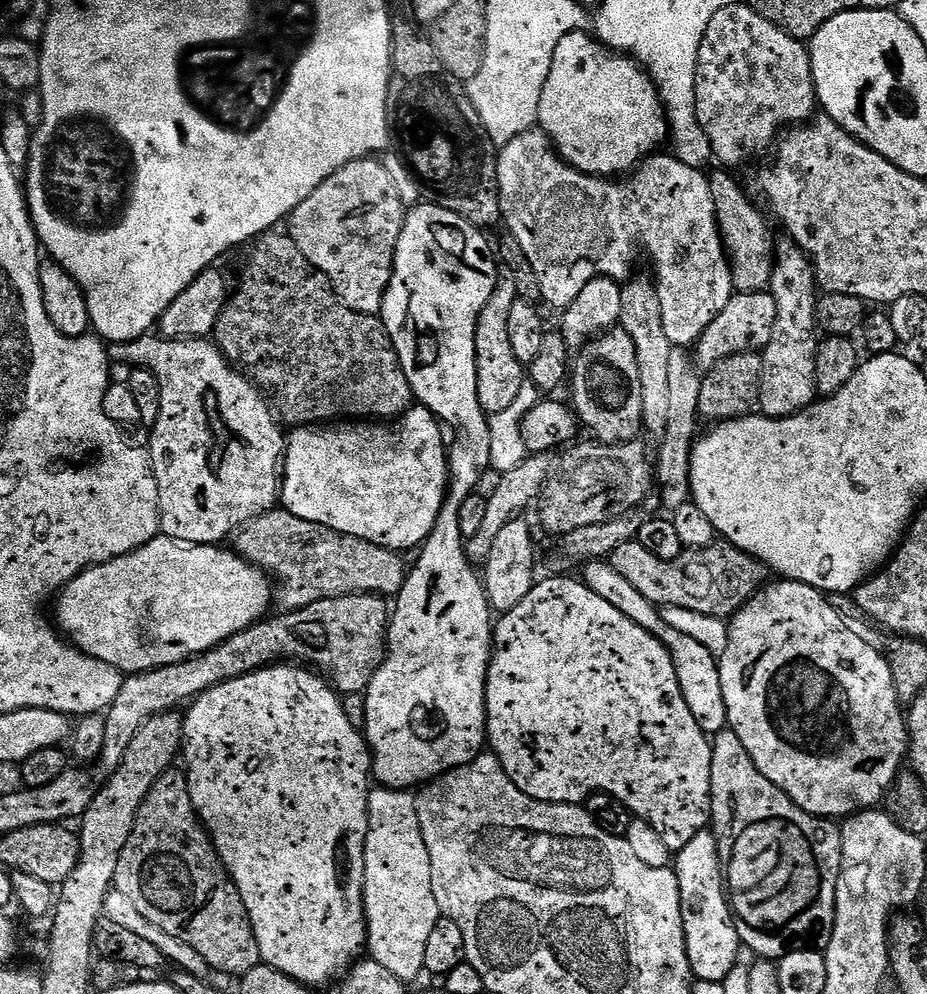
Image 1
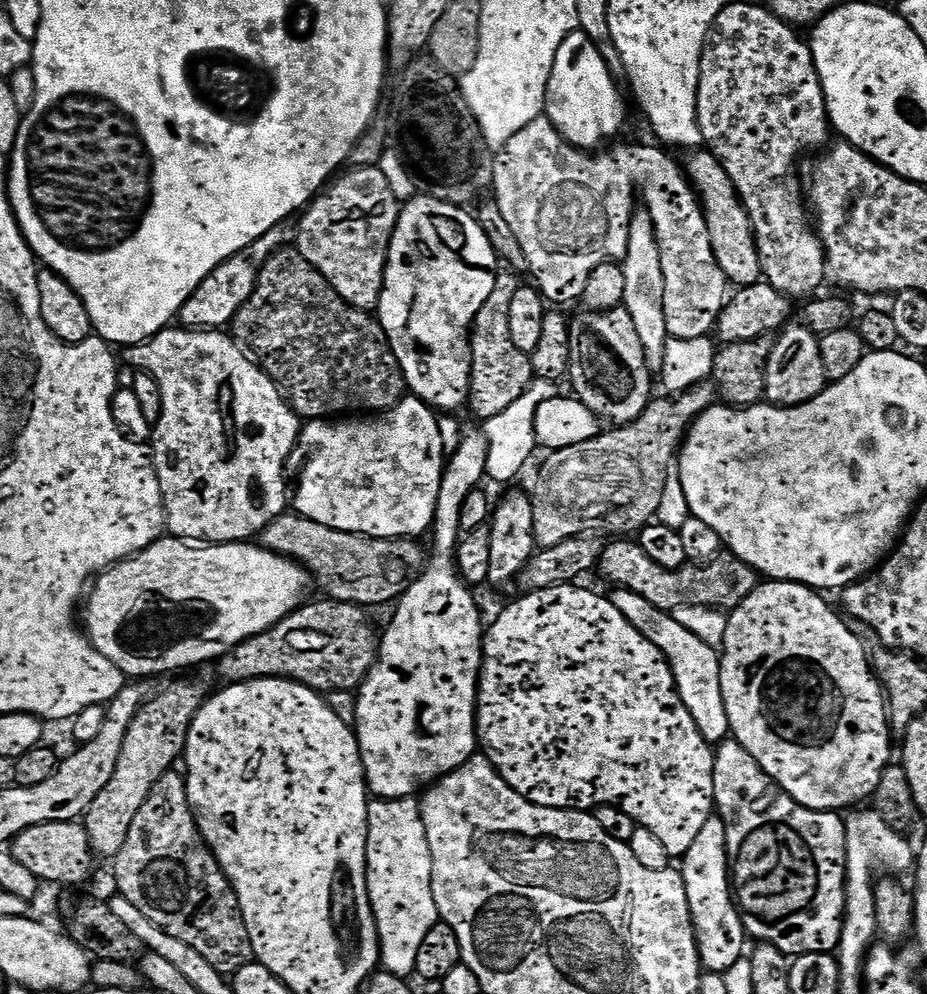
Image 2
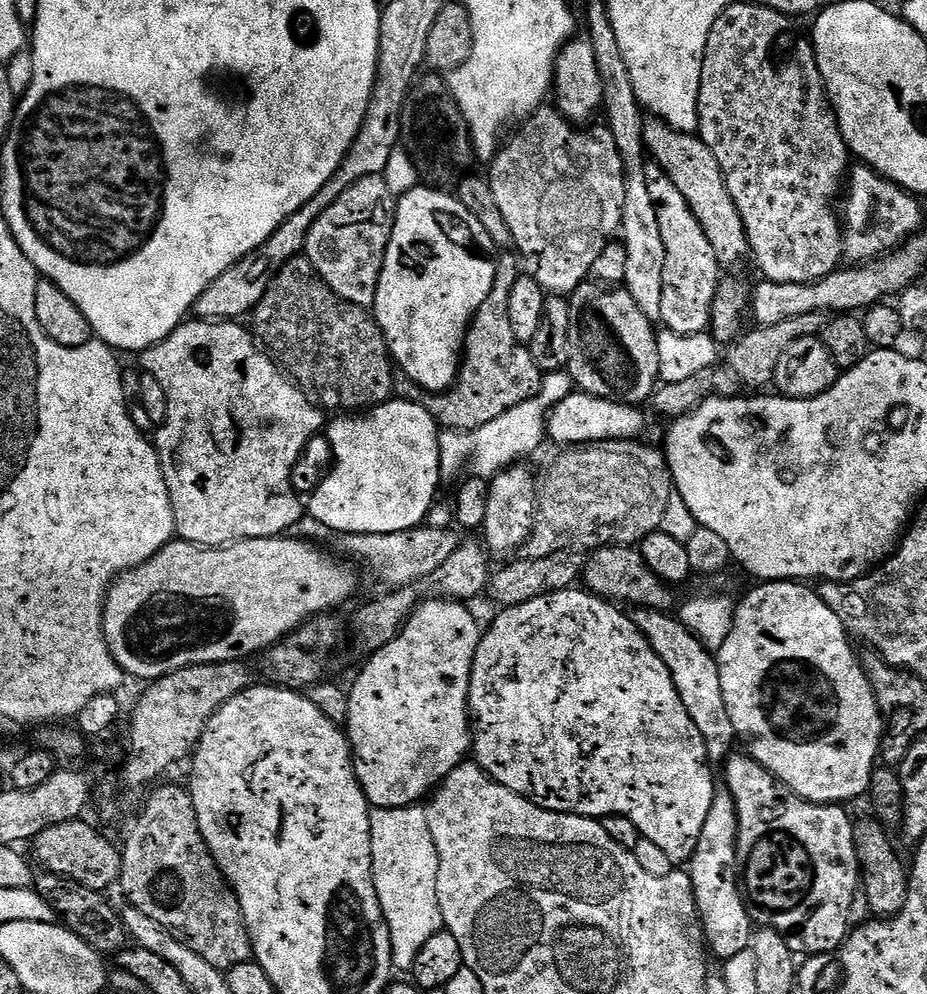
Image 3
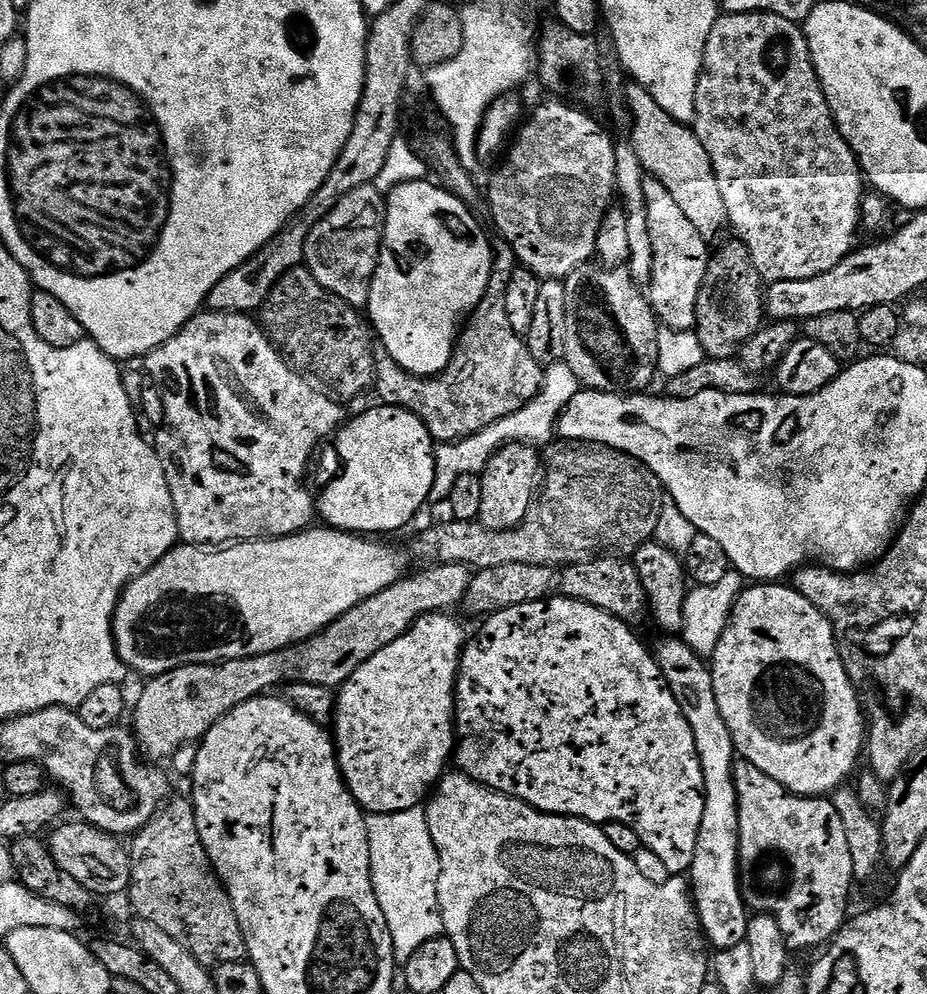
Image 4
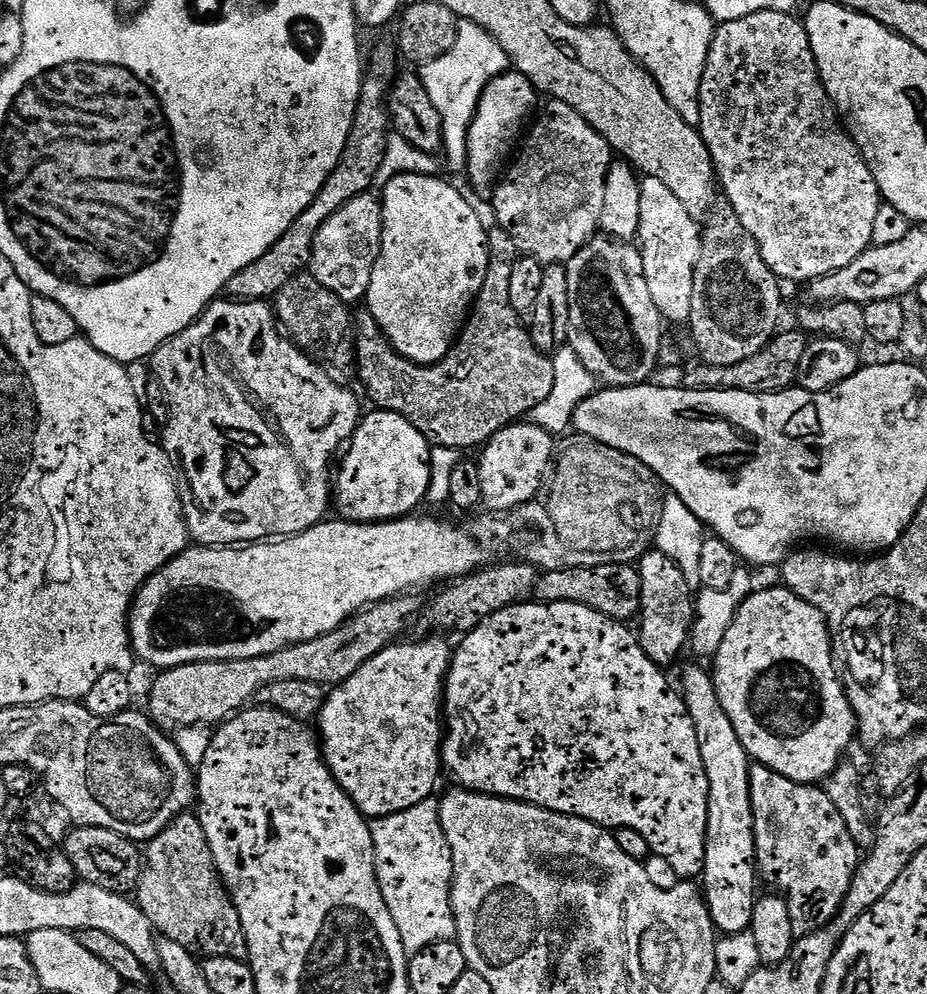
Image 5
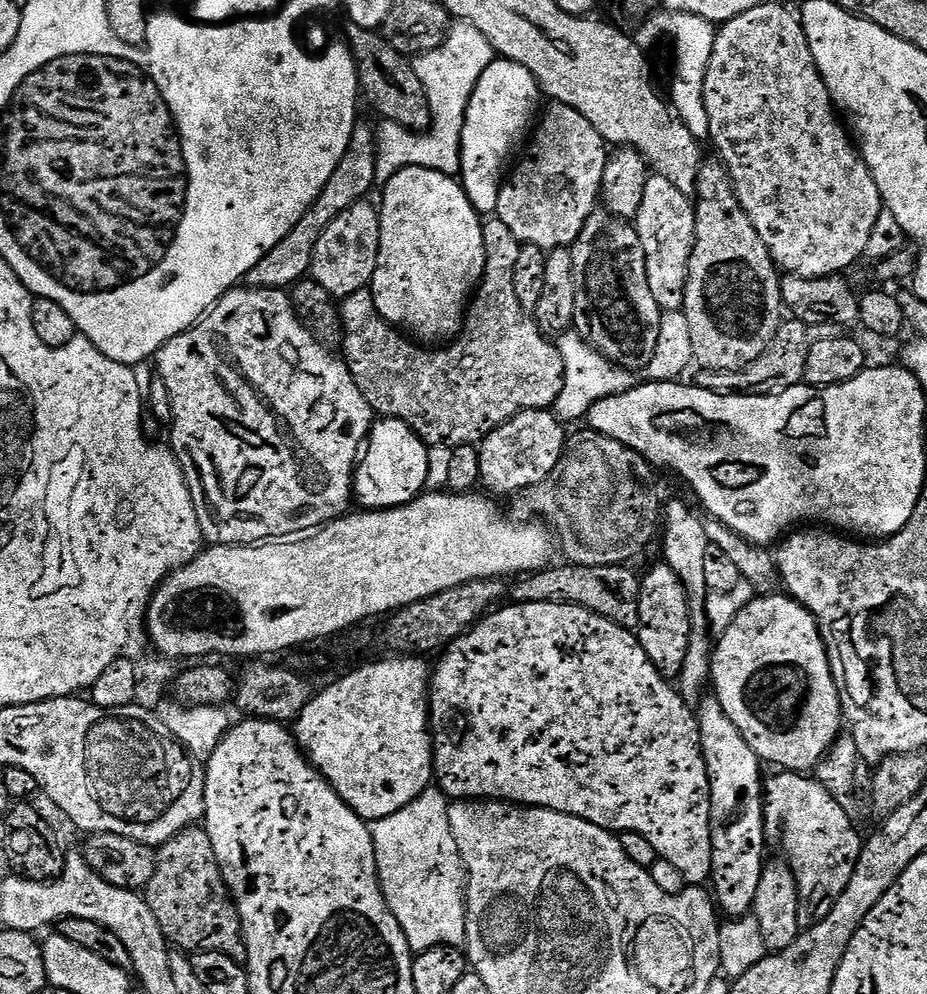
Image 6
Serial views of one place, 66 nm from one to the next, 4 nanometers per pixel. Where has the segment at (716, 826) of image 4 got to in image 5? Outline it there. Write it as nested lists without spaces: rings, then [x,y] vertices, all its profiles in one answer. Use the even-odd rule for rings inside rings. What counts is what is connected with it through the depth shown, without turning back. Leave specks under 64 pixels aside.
[[[704,668],[686,669],[680,676],[678,691],[694,722],[694,730],[698,734],[698,750],[702,750],[702,766],[706,766],[706,778],[710,782],[702,895],[717,933],[733,936],[751,929],[752,911],[758,899],[756,843],[748,778],[750,757],[730,718],[726,718],[722,702],[718,702],[711,671]]]

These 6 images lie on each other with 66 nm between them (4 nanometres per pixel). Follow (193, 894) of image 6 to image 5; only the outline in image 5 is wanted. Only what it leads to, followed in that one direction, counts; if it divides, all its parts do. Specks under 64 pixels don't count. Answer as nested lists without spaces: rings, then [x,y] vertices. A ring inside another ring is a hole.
[[[185,814],[168,824],[162,834],[147,841],[142,859],[144,870],[134,889],[134,900],[163,939],[186,946],[186,950],[200,958],[217,956],[247,961],[246,934],[216,868],[199,815]]]

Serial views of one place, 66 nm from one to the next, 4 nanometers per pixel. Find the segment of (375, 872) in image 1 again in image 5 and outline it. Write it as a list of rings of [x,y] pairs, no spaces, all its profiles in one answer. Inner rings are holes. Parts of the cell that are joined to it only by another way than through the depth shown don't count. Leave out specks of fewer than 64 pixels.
[[[435,799],[423,800],[418,802],[418,806],[410,806],[410,810],[373,819],[370,827],[374,838],[378,886],[382,898],[386,898],[386,906],[390,906],[390,918],[394,918],[394,926],[398,926],[398,934],[402,934],[404,951],[411,954],[434,942],[455,940],[456,923],[452,913],[452,851],[446,842],[446,836],[442,834],[439,803]]]

